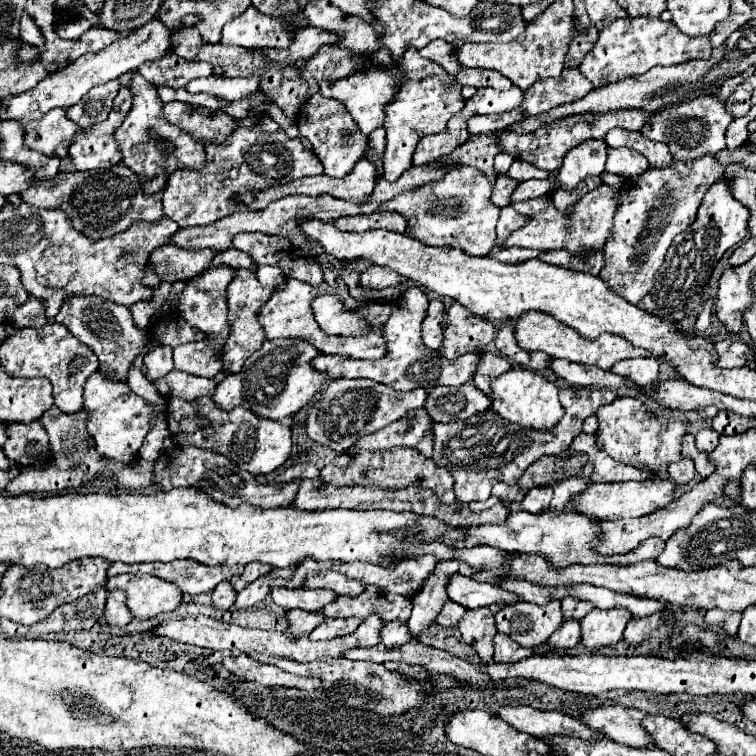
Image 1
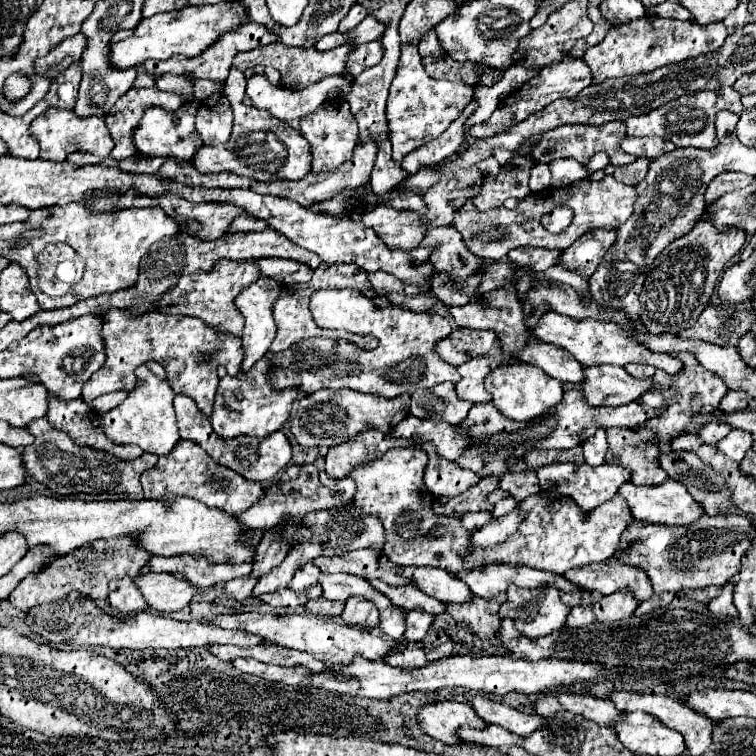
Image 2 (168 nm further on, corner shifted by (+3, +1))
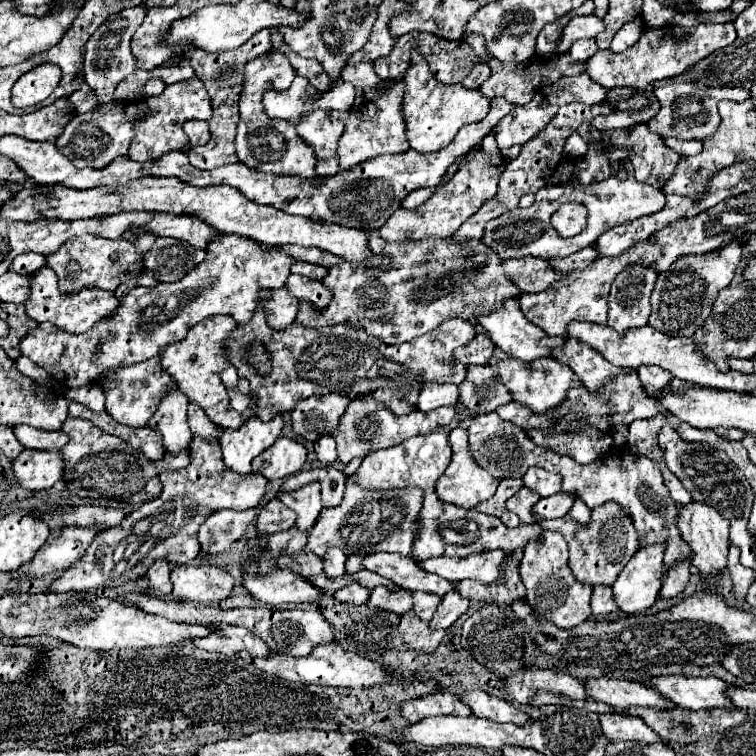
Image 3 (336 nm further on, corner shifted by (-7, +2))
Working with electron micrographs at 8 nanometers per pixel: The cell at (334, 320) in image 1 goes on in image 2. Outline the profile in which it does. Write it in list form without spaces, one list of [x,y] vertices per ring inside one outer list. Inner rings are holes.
[[[317,290],[317,292],[313,292],[313,296],[309,300],[309,310],[311,310],[317,326],[343,328],[347,332],[361,334],[361,336],[371,334],[379,340],[379,346],[371,352],[365,352],[361,348],[357,348],[355,344],[349,344],[347,340],[333,342],[327,338],[313,338],[313,340],[297,342],[295,346],[291,346],[289,350],[279,352],[279,354],[267,352],[267,358],[275,368],[275,374],[273,374],[275,388],[295,386],[307,394],[311,394],[319,388],[335,388],[335,390],[337,388],[353,388],[357,392],[371,392],[371,394],[379,394],[383,398],[395,398],[399,394],[413,394],[417,388],[431,388],[431,386],[441,384],[441,382],[457,384],[457,380],[459,380],[457,368],[447,364],[445,360],[441,360],[435,354],[434,345],[452,332],[449,320],[435,314],[435,312],[409,312],[409,310],[395,306],[395,304],[391,304],[387,308],[377,308],[369,298],[365,298],[357,290]]]

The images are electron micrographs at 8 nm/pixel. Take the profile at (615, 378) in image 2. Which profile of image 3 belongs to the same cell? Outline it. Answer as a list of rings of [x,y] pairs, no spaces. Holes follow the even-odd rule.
[[[567,337],[565,339],[565,345],[559,347],[559,349],[555,349],[551,355],[557,361],[569,365],[573,369],[573,373],[583,381],[583,385],[589,391],[601,389],[603,383],[609,381],[615,375],[629,373],[629,369],[619,369],[619,367],[611,365],[595,349],[591,349],[589,345],[579,343],[577,339],[571,339],[571,337]]]

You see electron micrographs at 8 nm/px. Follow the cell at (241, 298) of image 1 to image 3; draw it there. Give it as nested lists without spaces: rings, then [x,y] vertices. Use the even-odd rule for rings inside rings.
[[[285,287],[271,289],[271,299],[263,303],[263,309],[267,313],[267,323],[275,331],[285,329],[295,321],[297,307],[299,307],[299,301],[295,301],[295,297]]]

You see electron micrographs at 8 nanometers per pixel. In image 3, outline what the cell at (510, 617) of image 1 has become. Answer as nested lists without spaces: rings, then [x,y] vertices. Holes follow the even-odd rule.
[[[543,531],[539,539],[533,539],[525,547],[525,557],[521,561],[521,581],[527,587],[527,603],[533,605],[537,617],[555,623],[561,629],[575,627],[591,617],[591,593],[593,587],[575,579],[569,569],[569,547],[559,531]]]

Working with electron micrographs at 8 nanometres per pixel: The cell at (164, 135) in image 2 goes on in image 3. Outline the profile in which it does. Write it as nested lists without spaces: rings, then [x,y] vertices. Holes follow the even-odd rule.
[[[187,121],[185,123],[185,133],[191,141],[191,147],[195,145],[205,145],[209,141],[209,123],[207,121]]]

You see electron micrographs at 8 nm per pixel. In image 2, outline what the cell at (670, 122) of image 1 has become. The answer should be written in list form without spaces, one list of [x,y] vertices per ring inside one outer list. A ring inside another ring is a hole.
[[[721,88],[719,92],[695,92],[681,96],[677,100],[667,102],[665,106],[643,114],[643,116],[633,116],[625,120],[627,134],[629,136],[661,136],[677,146],[691,146],[691,148],[703,148],[703,150],[713,150],[717,146],[717,136],[715,136],[715,116],[721,110],[729,110],[737,116],[743,112],[741,104],[741,94],[737,94],[733,88]]]

